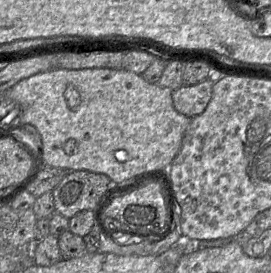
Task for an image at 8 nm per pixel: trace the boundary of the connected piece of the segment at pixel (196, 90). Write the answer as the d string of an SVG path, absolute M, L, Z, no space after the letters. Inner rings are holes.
M215 77L192 86L182 85L172 92L174 108L188 118L201 115L207 108L213 94Z

